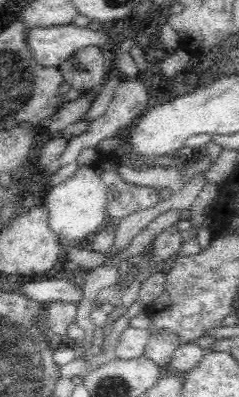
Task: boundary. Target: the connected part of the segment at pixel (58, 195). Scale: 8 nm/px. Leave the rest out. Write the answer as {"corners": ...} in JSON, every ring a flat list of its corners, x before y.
{"corners":[[80,165,74,177,68,178,49,188,43,199,43,204,48,211,49,227,59,237,67,238,78,244,99,233,102,222,106,218,107,190,100,177,92,166]]}

